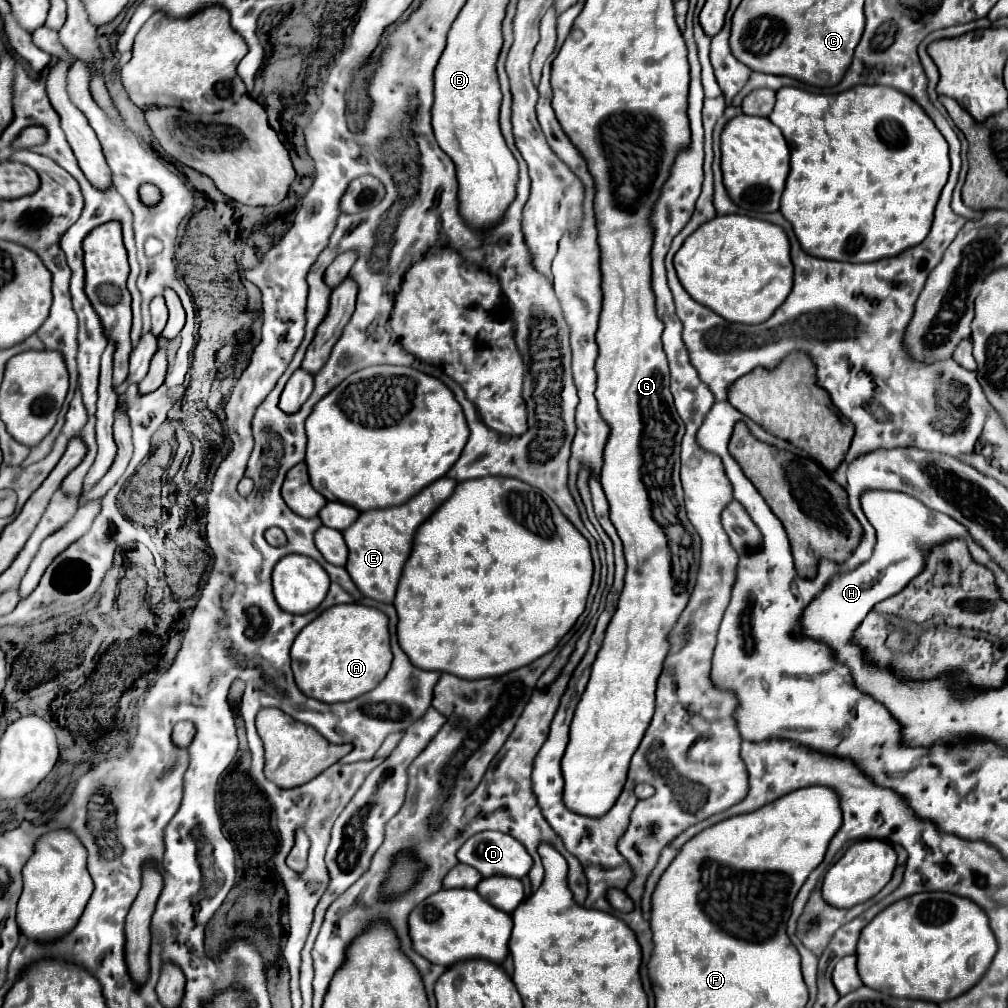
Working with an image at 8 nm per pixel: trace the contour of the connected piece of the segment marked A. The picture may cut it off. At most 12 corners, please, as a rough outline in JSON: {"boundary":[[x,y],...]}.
{"boundary":[[328,607],[296,635],[296,685],[322,703],[390,669],[388,617]]}

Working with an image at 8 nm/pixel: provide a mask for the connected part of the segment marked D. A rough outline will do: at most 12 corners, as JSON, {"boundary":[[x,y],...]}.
{"boundary":[[482,831],[458,849],[458,861],[484,877],[522,879],[532,867],[524,845]]}

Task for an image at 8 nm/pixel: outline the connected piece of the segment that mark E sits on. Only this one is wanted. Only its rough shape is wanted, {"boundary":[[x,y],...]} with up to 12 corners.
{"boundary":[[442,477],[402,505],[362,511],[342,533],[346,571],[394,601],[416,529],[452,495]]}

